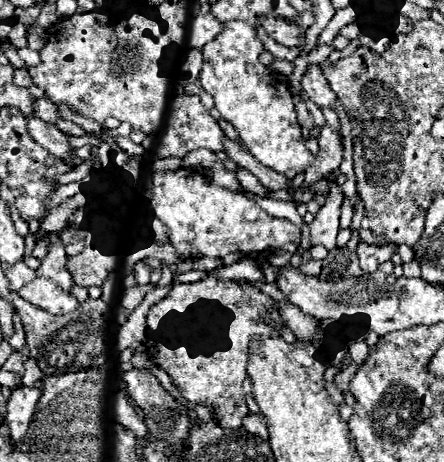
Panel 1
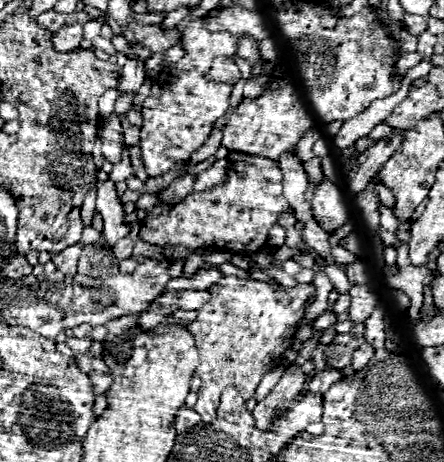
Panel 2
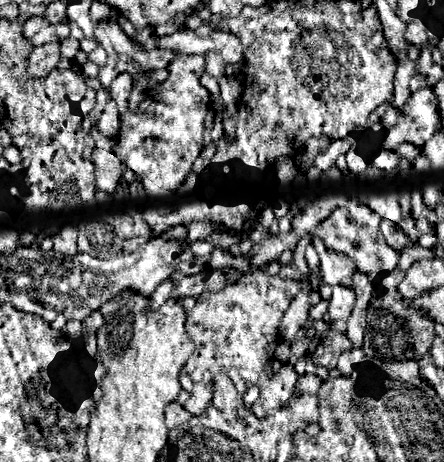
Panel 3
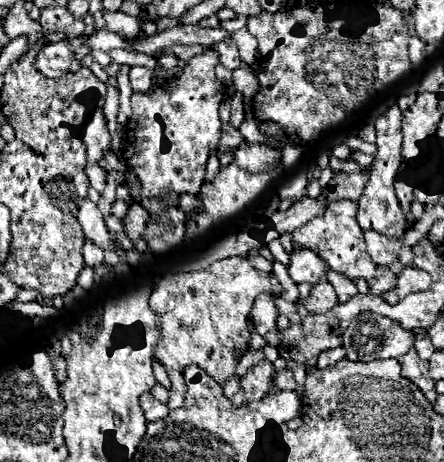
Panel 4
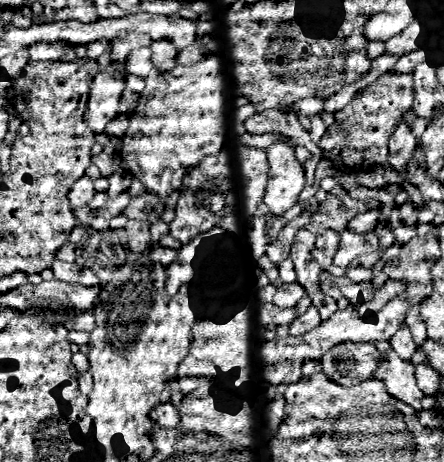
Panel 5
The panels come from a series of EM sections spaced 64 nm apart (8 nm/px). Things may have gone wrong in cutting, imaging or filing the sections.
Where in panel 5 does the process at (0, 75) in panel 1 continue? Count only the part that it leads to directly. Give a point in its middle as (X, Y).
(435, 140)

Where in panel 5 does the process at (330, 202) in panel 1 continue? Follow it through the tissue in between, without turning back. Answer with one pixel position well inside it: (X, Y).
(83, 190)

